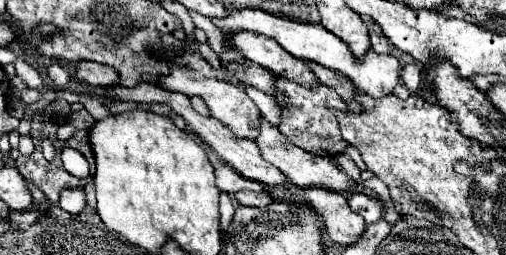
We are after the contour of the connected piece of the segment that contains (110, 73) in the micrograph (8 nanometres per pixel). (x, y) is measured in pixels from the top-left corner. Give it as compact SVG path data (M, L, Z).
M94 61L76 63L76 77L88 85L94 85L94 87L106 87L106 85L118 83L118 73L112 67L100 65Z

